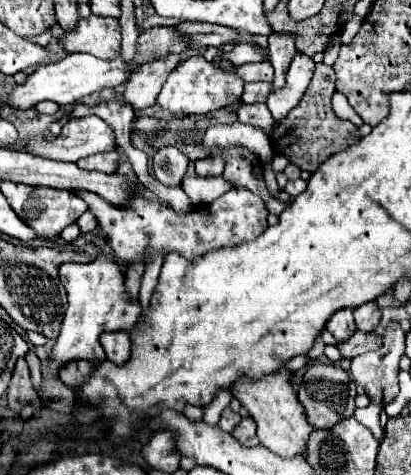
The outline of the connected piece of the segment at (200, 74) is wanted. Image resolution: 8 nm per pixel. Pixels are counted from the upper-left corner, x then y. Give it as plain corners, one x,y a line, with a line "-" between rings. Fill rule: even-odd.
195,55
195,57
189,57
187,61
183,61
167,77
167,81
157,97
157,105
161,105
163,109
167,109
173,115
191,115
191,113
207,115
215,109
235,105
243,95
243,85
245,85
245,81
235,73
235,69
225,71
211,61
205,61
201,55

